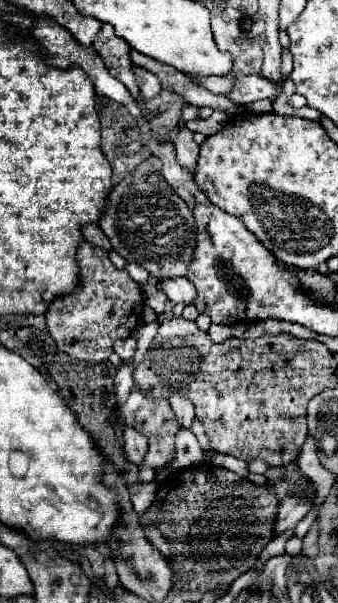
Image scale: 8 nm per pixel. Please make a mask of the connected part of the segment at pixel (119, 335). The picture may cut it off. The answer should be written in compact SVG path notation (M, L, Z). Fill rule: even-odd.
M83 243L77 251L77 261L81 265L81 283L75 293L57 297L49 311L45 313L47 331L55 339L57 347L69 357L103 363L113 353L113 343L127 339L139 325L143 309L143 291L123 269L115 269L109 253L91 243Z

